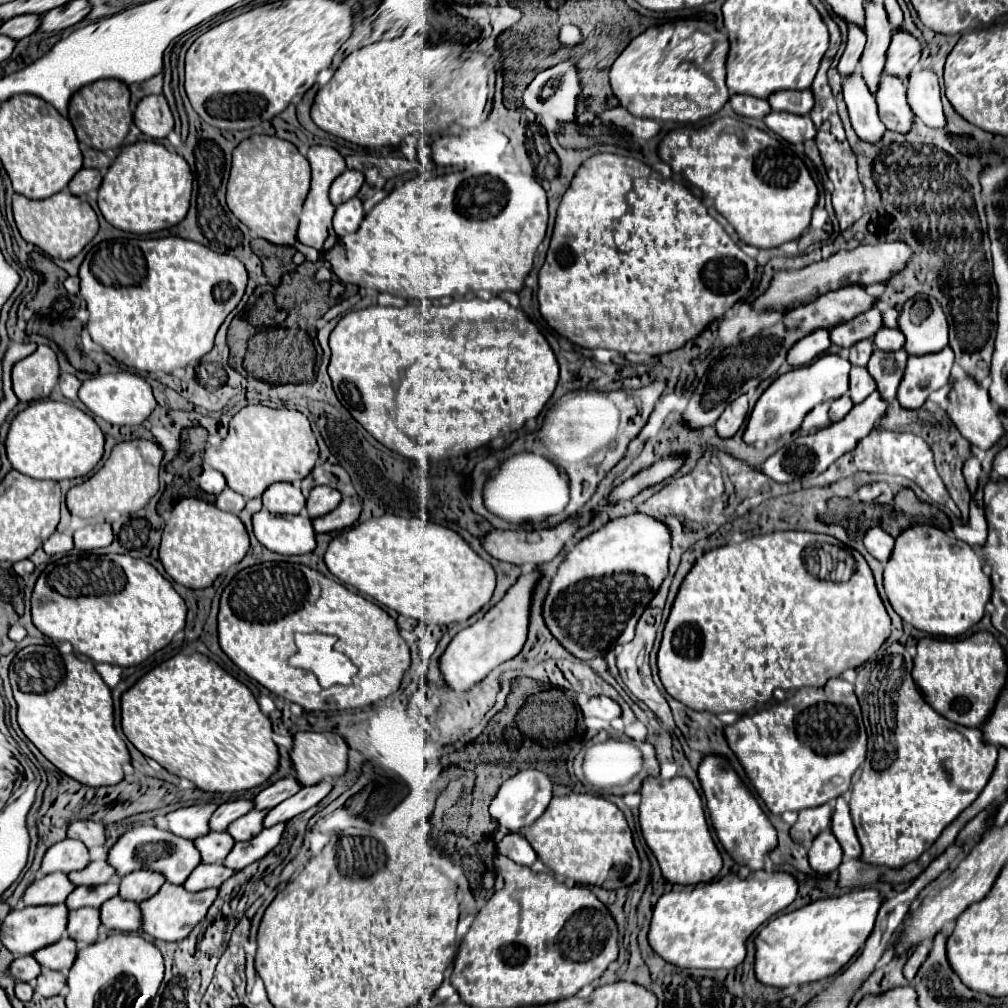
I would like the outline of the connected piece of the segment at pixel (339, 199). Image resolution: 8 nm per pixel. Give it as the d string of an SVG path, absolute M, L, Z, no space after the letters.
M347 169L331 185L331 191L329 191L331 203L333 205L341 205L341 203L349 201L351 197L355 197L359 193L359 189L361 189L363 183L365 183L363 173L355 171L355 169Z

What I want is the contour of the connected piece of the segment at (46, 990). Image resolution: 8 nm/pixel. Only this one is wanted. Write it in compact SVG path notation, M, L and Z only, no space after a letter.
M43 969L41 975L35 979L35 993L43 995L43 997L55 997L55 995L63 993L65 985L67 985L67 977L63 973Z

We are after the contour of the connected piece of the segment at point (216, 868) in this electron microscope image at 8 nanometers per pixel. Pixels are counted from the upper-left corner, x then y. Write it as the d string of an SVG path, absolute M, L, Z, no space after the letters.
M203 863L189 875L185 889L201 891L201 889L209 889L209 887L219 887L233 875L235 875L235 871L231 871L229 867L223 867L223 863Z

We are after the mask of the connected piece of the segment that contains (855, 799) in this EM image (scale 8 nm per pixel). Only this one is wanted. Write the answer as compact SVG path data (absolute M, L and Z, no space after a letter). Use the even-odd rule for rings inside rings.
M893 643L891 647L877 651L863 667L859 667L855 681L855 695L863 711L869 745L861 777L851 785L851 817L863 847L861 861L895 869L915 861L923 851L927 851L941 831L977 799L979 791L987 785L987 779L991 779L997 759L997 747L987 747L979 729L955 725L925 703L911 677L911 669L913 657L901 643ZM887 715L895 717L893 733L887 733Z

